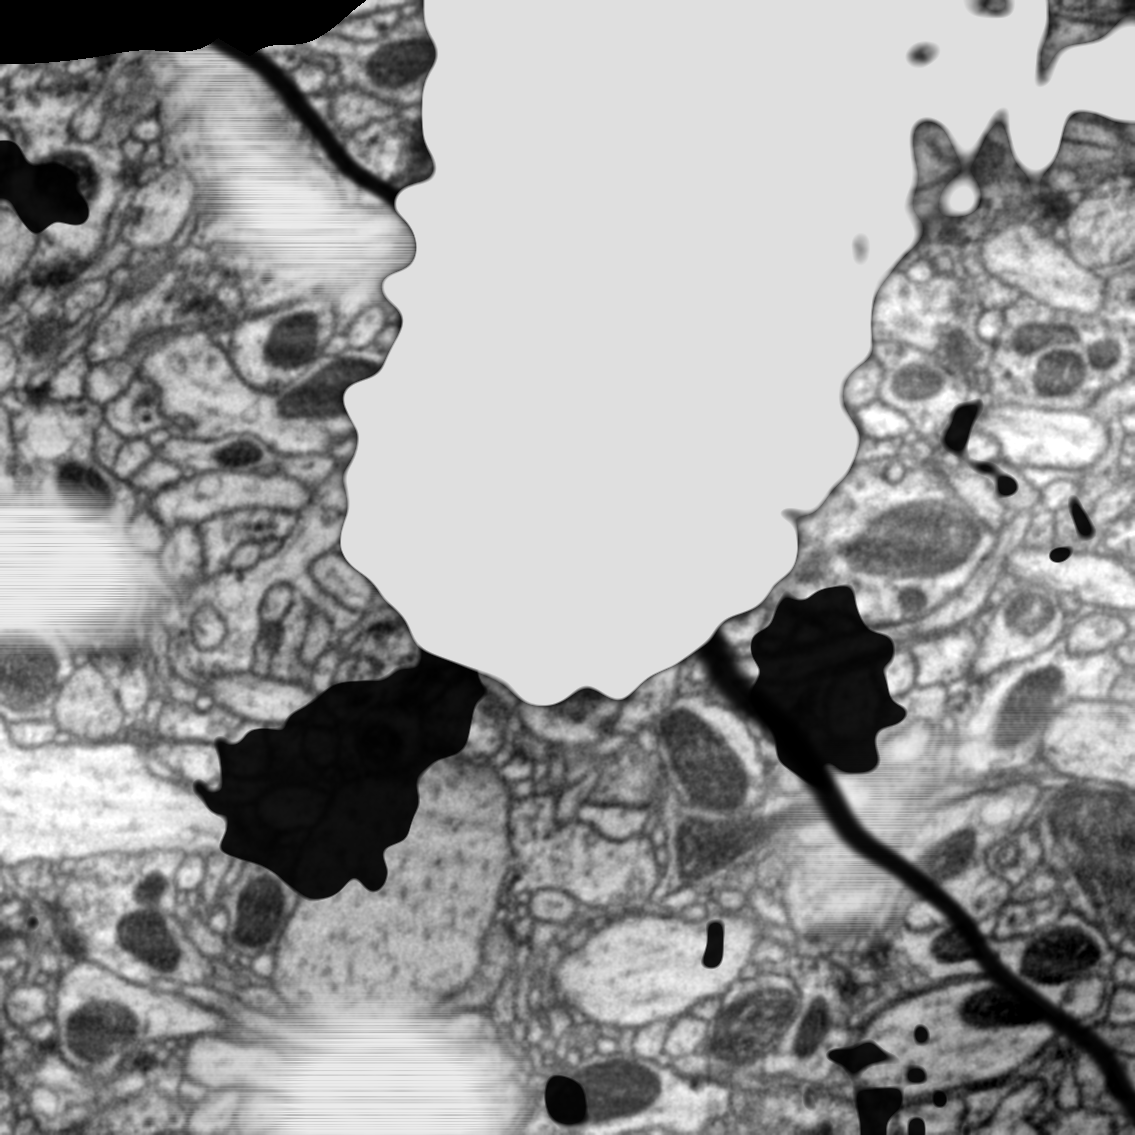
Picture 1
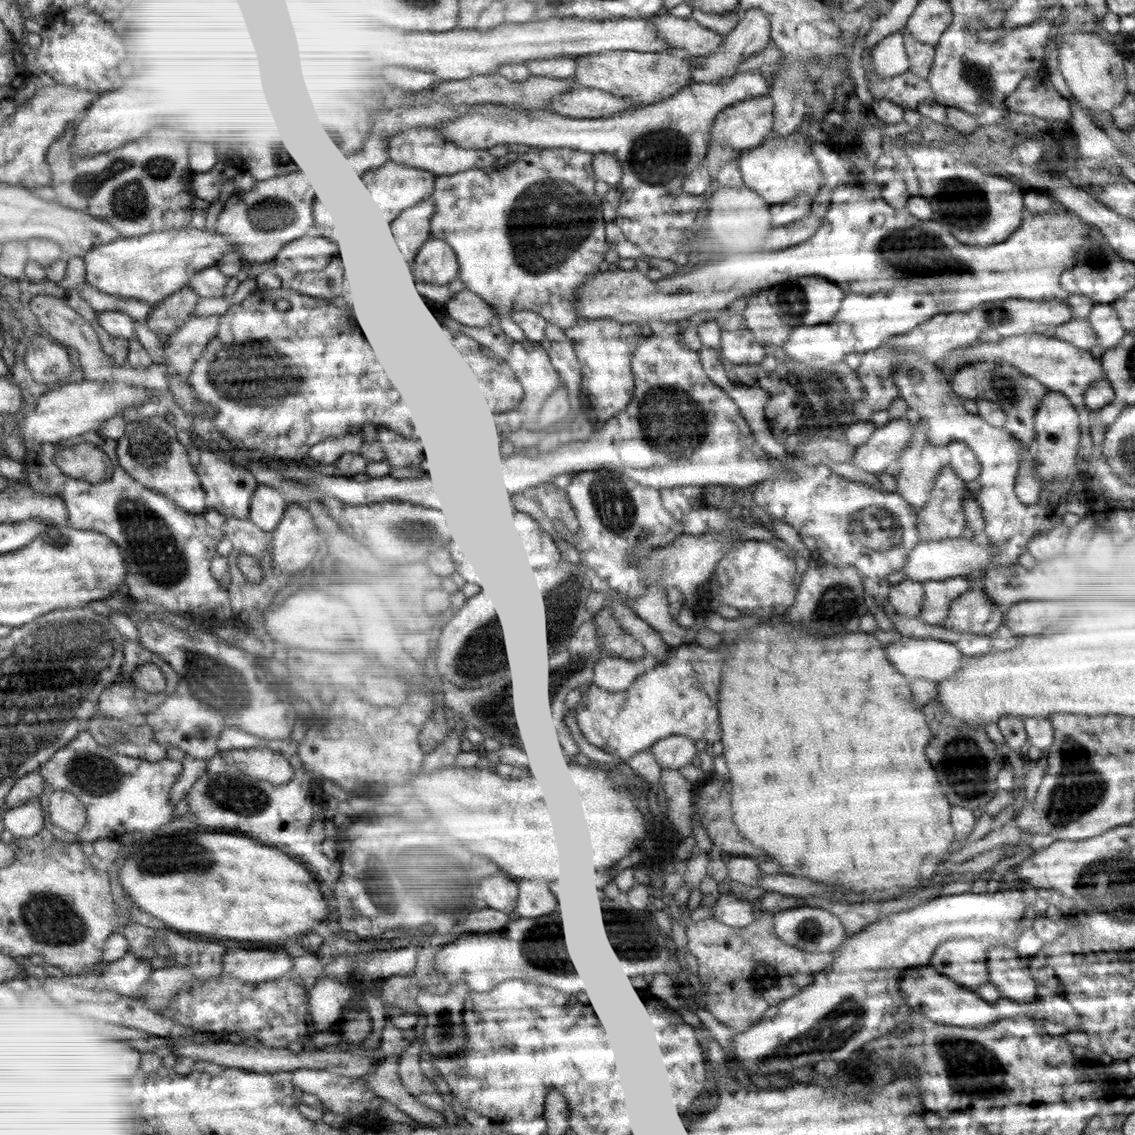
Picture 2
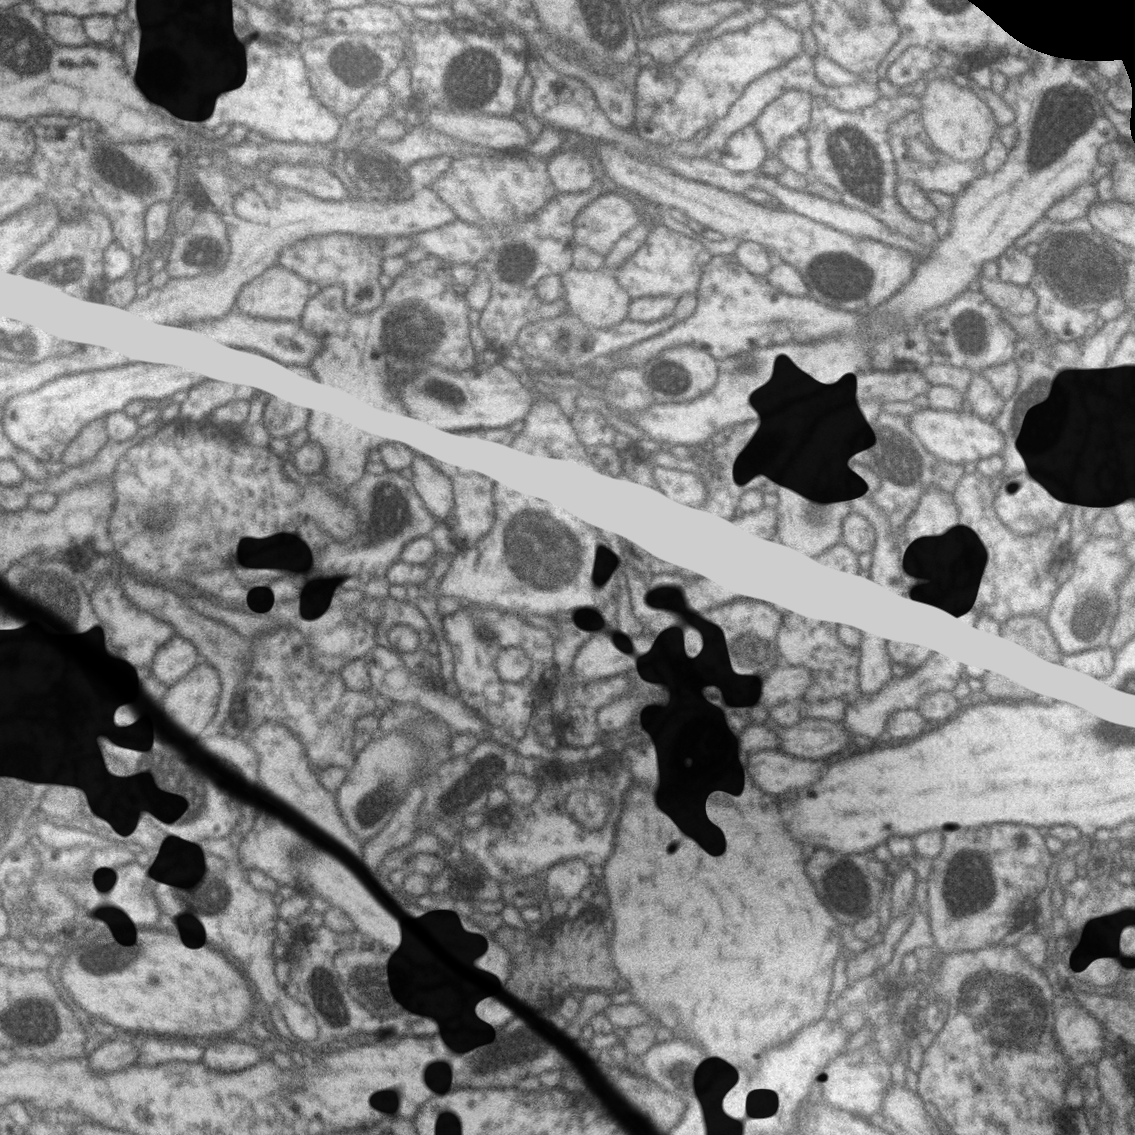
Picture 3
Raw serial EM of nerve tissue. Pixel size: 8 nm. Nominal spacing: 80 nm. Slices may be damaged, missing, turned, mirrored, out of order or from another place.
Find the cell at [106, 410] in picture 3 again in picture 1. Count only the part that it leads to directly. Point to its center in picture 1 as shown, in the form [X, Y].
[1031, 438]

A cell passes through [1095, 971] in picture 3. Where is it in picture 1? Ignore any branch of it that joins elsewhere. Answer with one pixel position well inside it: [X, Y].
[24, 1006]

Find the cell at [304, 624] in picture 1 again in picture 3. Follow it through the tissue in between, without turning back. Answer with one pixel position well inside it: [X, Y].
[807, 638]

